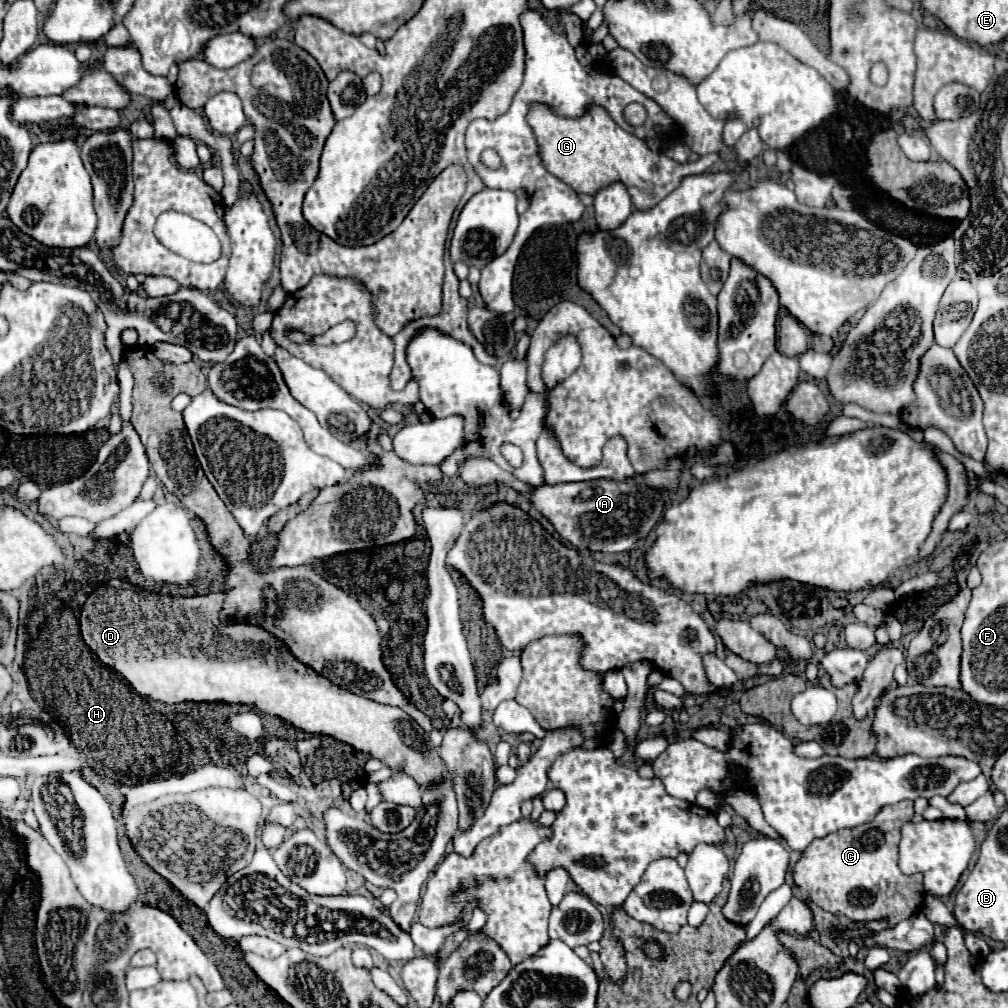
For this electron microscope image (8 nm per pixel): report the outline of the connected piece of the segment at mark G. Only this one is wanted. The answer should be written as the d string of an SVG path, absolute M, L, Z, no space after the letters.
M531 104L527 124L531 124L531 130L535 132L543 166L553 176L563 180L575 192L585 194L595 194L599 188L621 180L627 186L635 208L639 210L653 208L681 184L683 176L704 173L719 160L717 154L707 154L695 162L677 164L663 154L655 154L635 134L617 126L607 110L599 108L597 104L587 108L587 112L577 118L555 116L547 104Z

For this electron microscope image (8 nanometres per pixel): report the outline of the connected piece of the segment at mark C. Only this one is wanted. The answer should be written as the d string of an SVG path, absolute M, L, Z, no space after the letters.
M903 800L899 804L891 804L887 808L881 808L871 820L871 824L861 824L855 828L839 830L833 832L831 836L813 840L807 848L805 854L793 864L793 882L797 888L805 890L817 906L823 910L835 914L835 916L845 916L853 922L871 922L871 920L881 920L887 918L889 924L897 924L901 920L907 920L923 902L925 888L923 888L923 876L913 874L905 876L899 866L897 866L897 844L899 844L899 830L905 822L909 822L913 816L913 802Z

